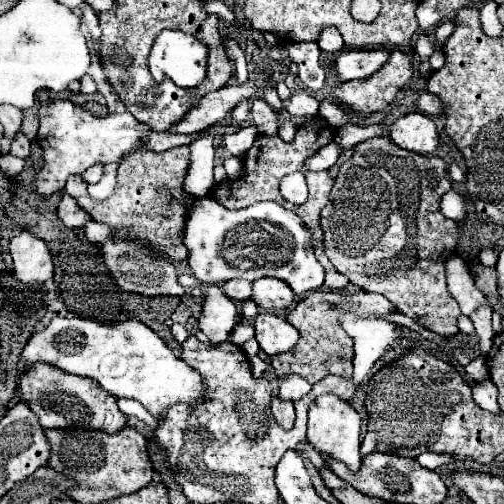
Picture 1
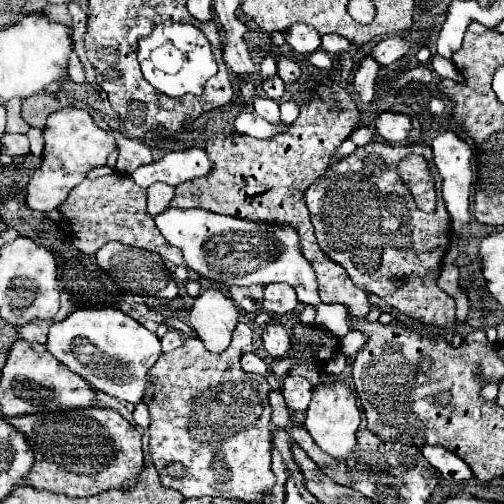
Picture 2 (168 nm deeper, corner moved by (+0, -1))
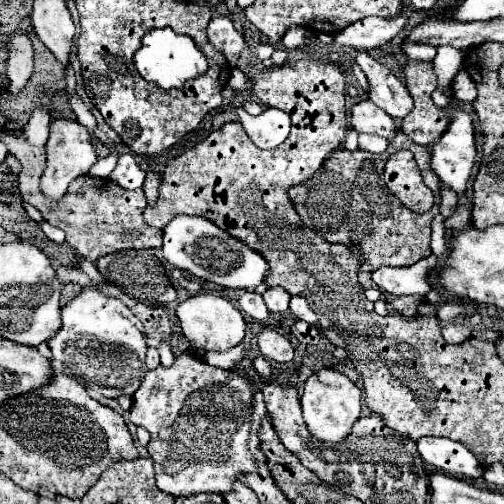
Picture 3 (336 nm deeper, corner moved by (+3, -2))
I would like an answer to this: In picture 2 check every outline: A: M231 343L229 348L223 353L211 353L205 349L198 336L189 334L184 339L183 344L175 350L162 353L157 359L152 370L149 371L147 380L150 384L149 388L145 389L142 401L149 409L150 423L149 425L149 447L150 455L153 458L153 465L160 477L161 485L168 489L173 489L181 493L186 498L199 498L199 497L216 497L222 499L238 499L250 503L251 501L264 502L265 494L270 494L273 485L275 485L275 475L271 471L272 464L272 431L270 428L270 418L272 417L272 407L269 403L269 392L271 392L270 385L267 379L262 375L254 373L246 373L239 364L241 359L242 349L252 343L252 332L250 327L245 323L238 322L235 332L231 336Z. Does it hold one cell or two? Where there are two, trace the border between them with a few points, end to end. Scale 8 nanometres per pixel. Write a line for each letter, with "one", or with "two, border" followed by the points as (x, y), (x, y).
A: one

